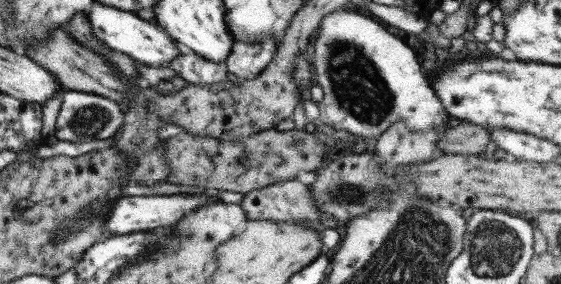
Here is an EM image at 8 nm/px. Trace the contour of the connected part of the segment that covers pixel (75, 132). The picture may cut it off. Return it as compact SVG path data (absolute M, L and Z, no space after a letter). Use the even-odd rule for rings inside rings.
M78 90L64 91L59 112L54 135L62 141L84 143L100 139L106 140L112 138L124 126L122 107L115 101L98 94Z

